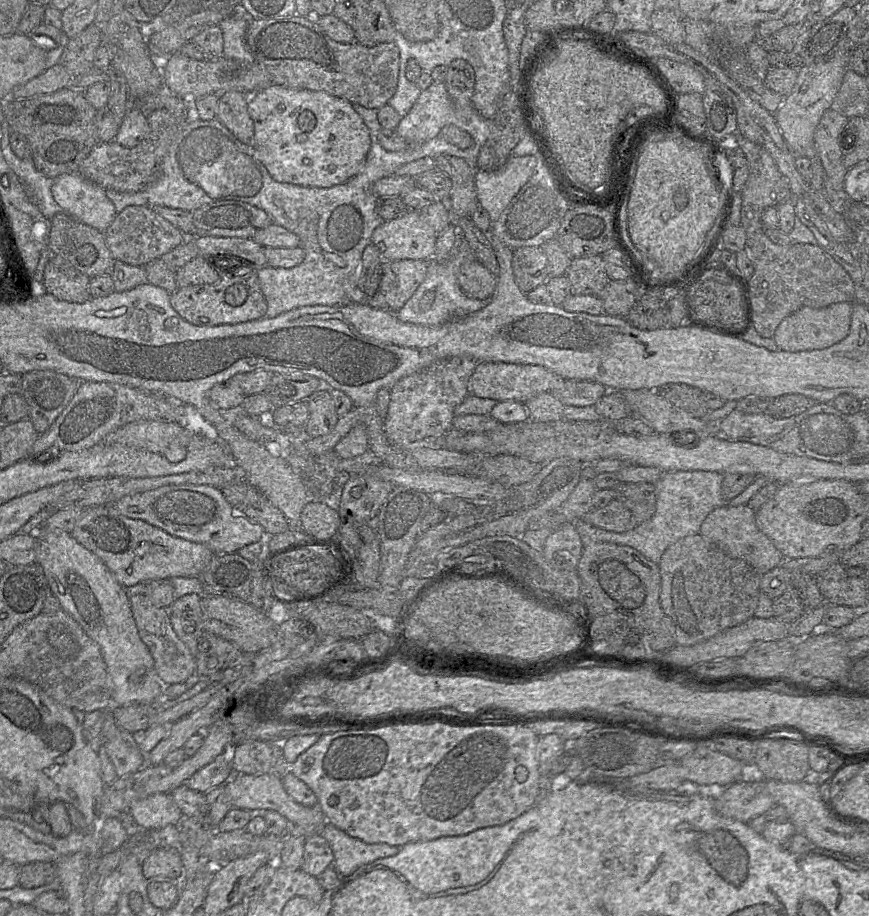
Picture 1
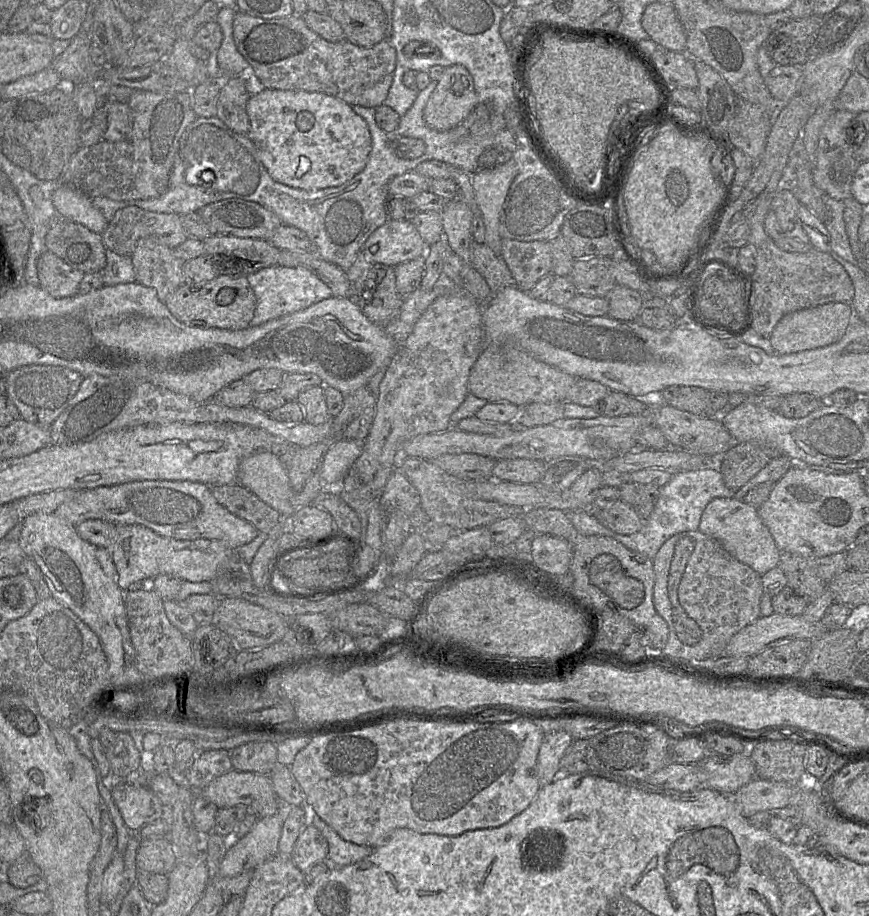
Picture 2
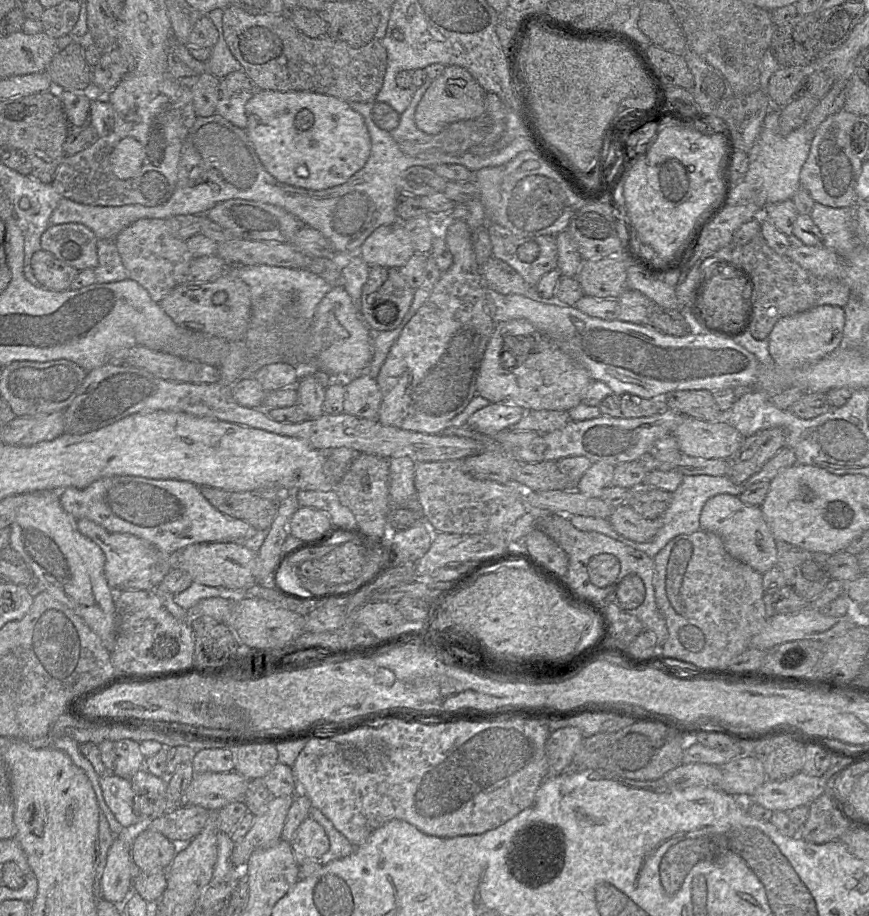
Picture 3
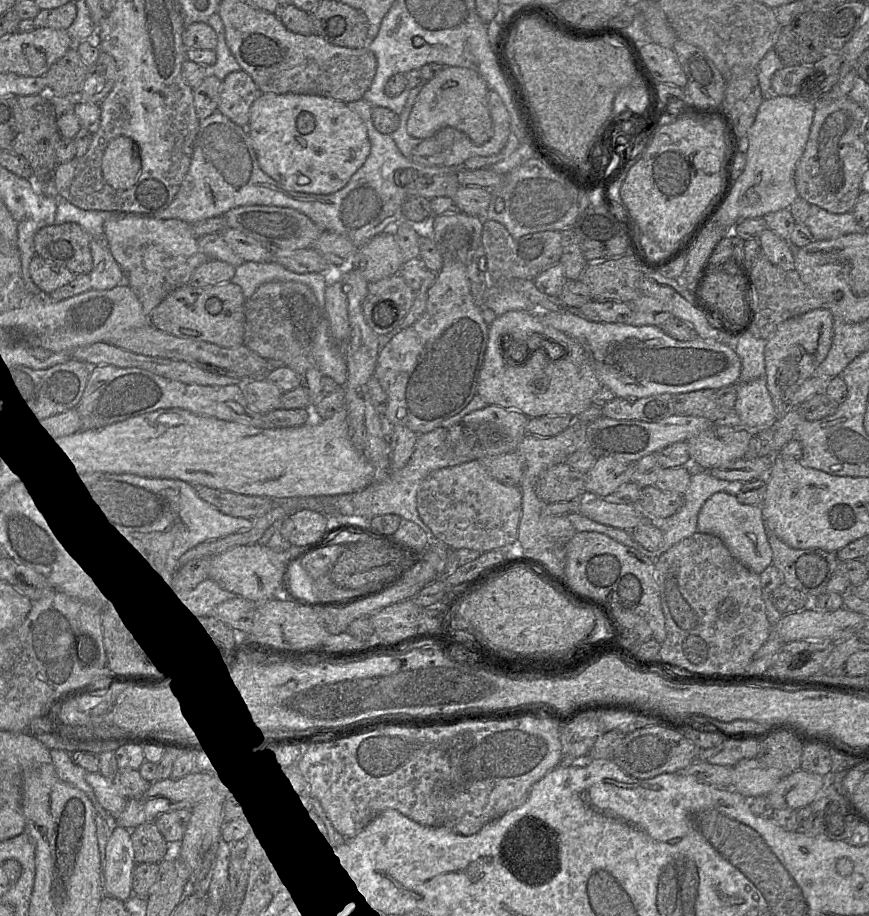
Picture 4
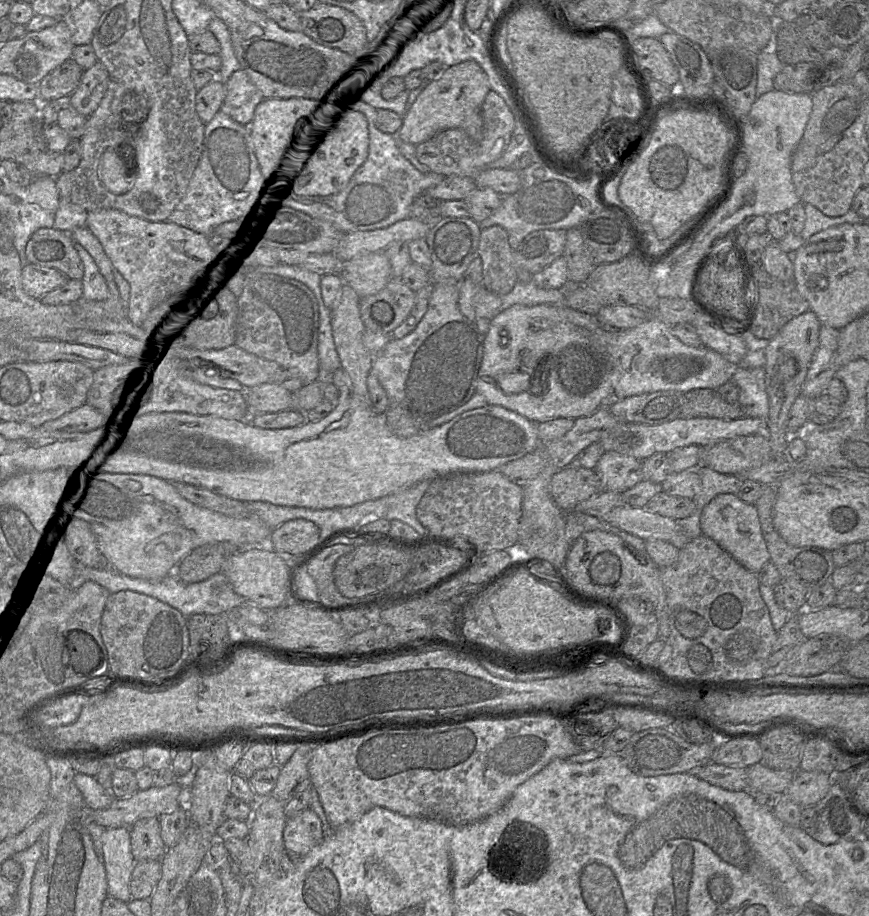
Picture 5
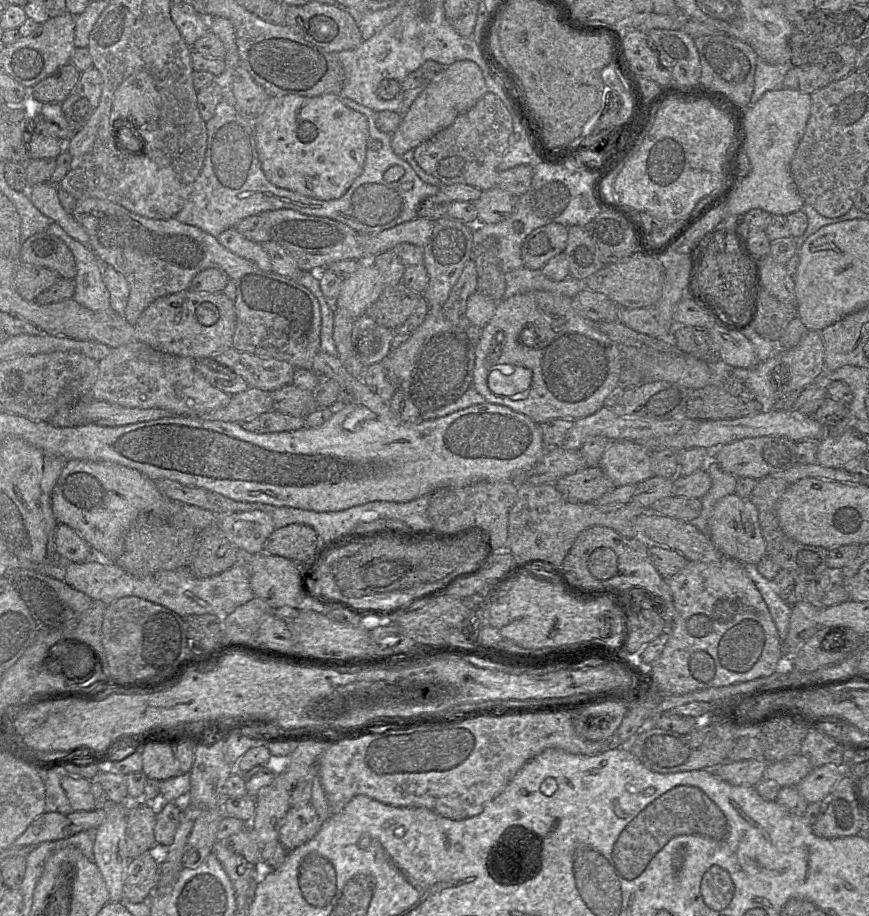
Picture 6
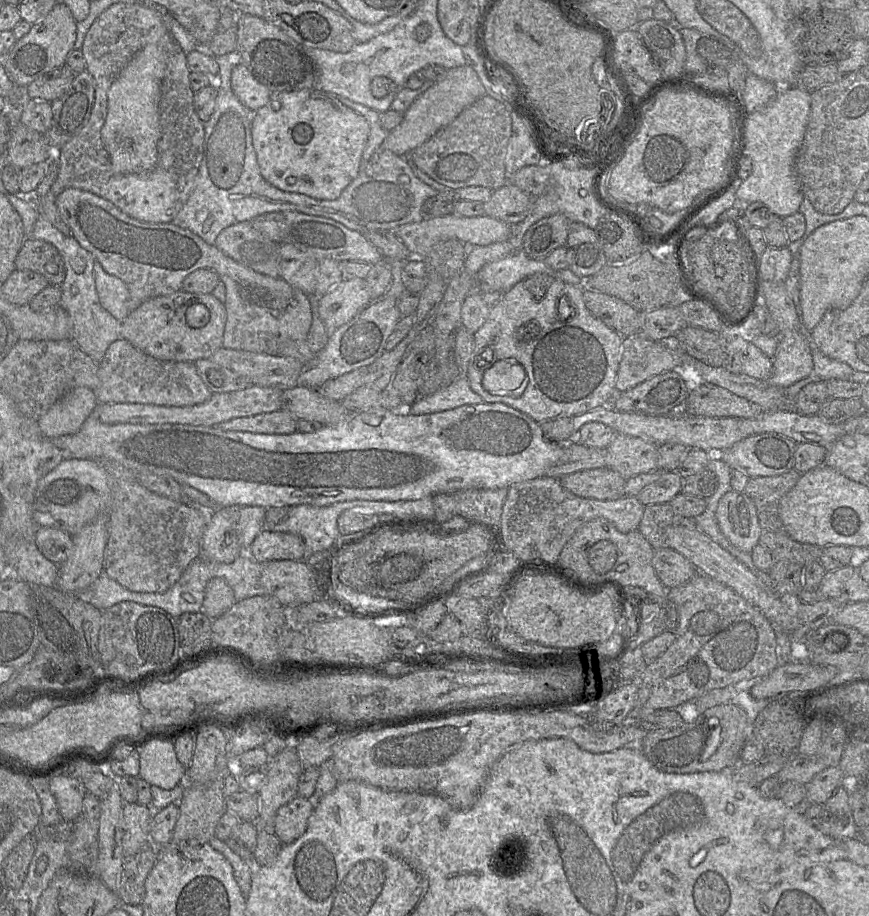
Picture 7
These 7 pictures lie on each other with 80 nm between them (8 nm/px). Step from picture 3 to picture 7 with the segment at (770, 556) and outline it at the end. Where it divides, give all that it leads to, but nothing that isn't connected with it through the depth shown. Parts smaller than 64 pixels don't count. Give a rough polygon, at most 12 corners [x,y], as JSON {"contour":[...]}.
{"contour":[[727,492],[716,518],[736,548],[759,543],[757,509],[745,492]]}

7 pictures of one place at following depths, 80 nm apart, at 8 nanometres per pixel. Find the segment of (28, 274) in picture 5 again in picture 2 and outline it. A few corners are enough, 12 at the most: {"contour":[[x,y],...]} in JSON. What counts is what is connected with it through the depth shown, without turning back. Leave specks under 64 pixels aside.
{"contour":[[46,251],[40,287],[55,298],[80,292],[84,272]]}

